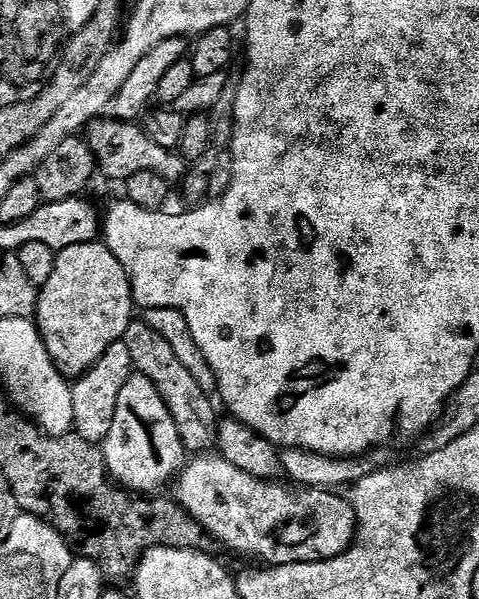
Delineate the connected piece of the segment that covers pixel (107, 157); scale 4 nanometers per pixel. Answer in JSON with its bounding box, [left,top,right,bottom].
[85,117,189,185]

